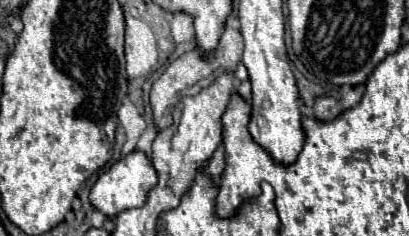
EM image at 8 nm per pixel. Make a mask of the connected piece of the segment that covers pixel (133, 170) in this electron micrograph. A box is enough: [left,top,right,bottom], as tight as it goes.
[89,151,159,219]

